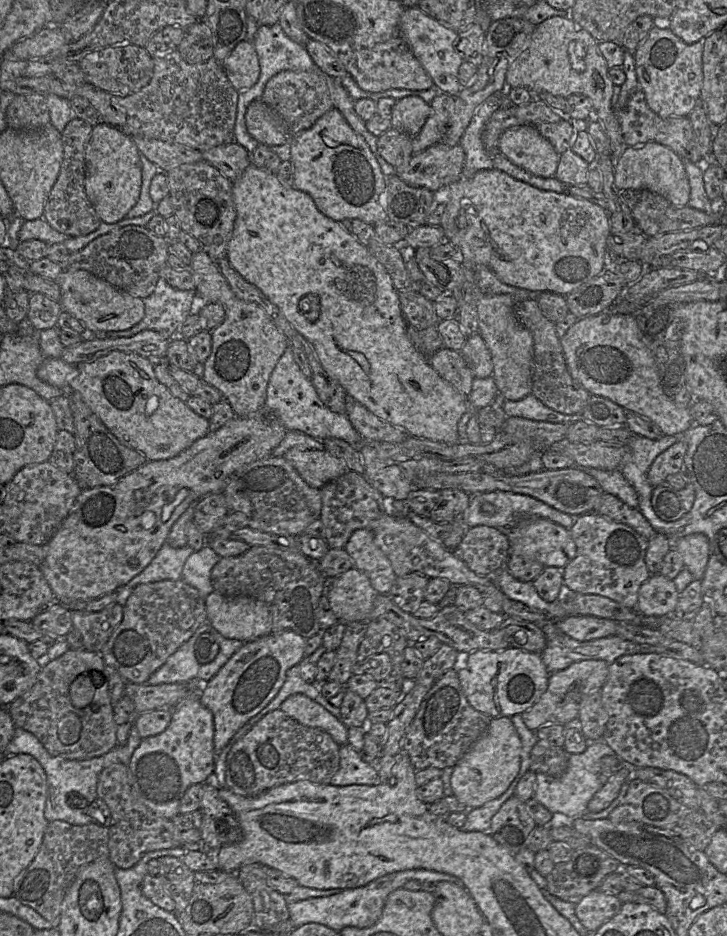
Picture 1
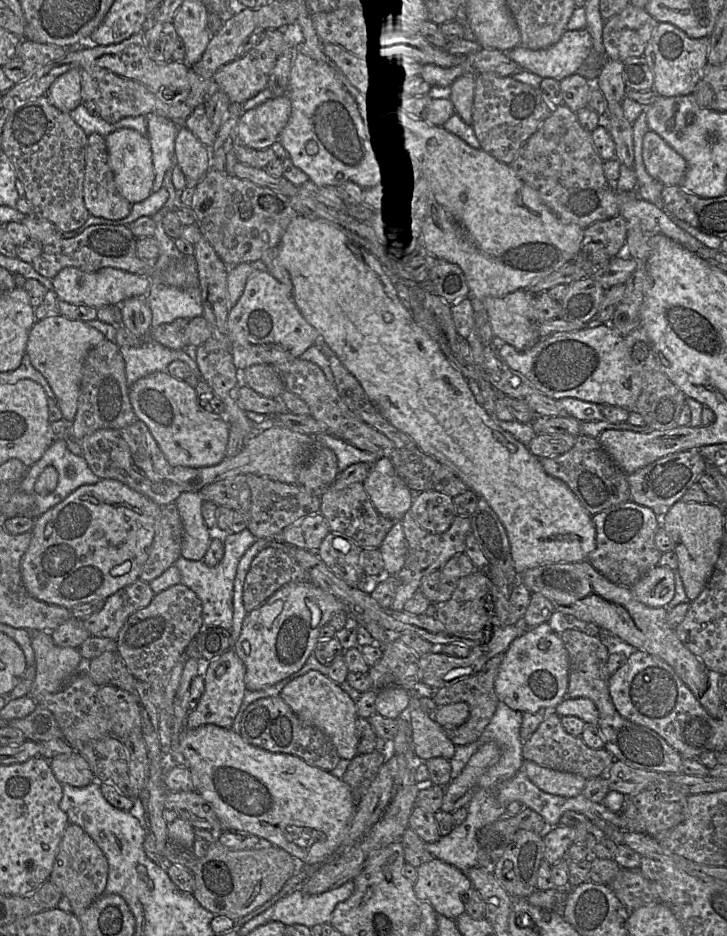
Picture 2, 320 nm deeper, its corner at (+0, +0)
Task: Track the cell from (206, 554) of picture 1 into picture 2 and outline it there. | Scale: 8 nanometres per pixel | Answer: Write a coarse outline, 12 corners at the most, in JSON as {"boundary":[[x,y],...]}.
{"boundary":[[246,528],[223,535],[216,566],[180,556],[181,583],[202,604],[204,627],[233,625],[234,580],[256,541]]}

